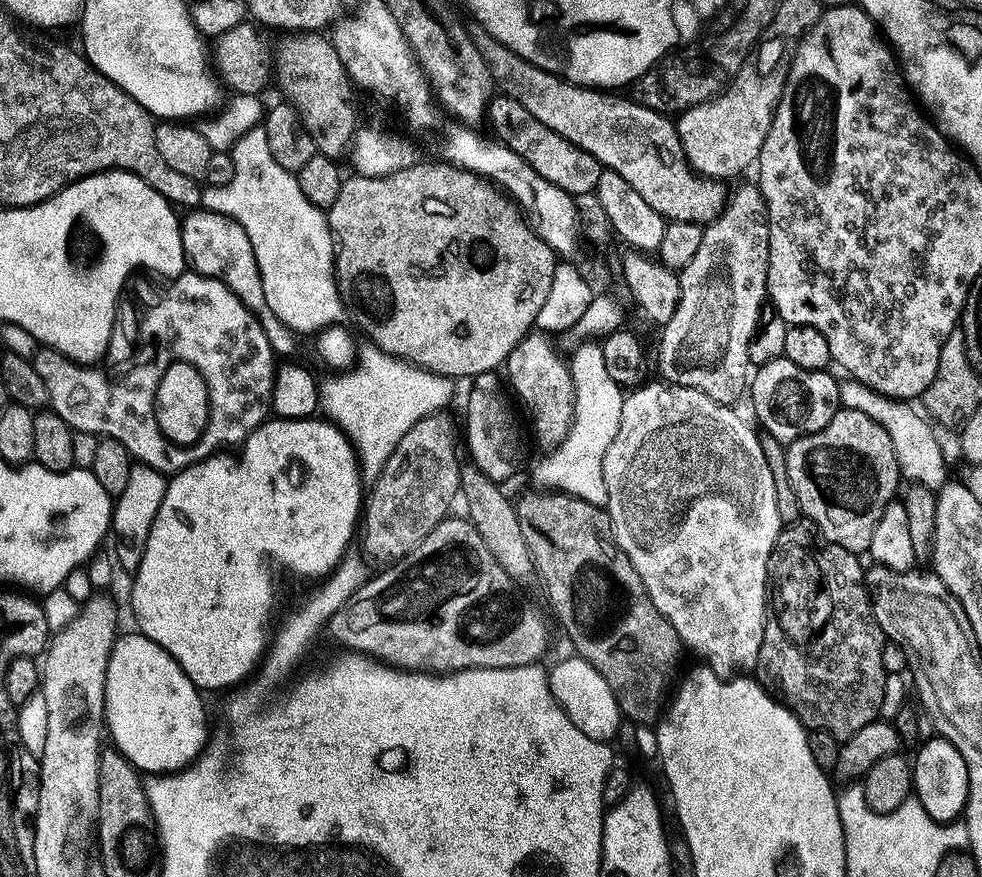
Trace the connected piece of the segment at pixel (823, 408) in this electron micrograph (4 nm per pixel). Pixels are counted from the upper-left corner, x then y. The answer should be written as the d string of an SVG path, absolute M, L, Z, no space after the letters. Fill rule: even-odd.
M785 359L770 362L751 377L750 400L751 396L756 416L764 423L763 431L774 434L786 446L830 426L842 408L837 377L828 372L802 370Z

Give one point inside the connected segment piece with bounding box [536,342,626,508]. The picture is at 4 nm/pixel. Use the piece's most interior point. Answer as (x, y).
(576, 468)

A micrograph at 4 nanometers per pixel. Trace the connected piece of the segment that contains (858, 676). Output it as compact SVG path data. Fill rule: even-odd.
M788 526L781 531L772 551L772 561L768 563L770 611L764 626L760 661L754 672L759 683L778 694L805 728L834 734L836 740L843 742L881 719L889 678L882 666L886 637L872 613L866 568L860 565L861 557L827 542L821 543L821 548L812 548L813 529L800 527Z

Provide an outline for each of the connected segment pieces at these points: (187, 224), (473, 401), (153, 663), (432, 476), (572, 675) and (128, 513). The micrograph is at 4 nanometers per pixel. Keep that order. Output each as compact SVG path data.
M194 210L187 213L181 223L181 236L187 267L205 279L220 280L243 302L255 316L265 331L266 338L276 356L282 360L293 359L298 350L297 335L288 329L278 318L266 299L265 286L258 270L257 256L254 254L249 235L236 220L207 210Z
M487 372L485 376L475 377L471 381L472 393L468 396L468 452L472 455L471 463L480 468L486 478L504 482L515 474L520 464L520 432L516 429L513 401L502 380L500 385L498 377L496 372Z
M135 634L136 636L124 636L121 635L119 639L117 639L116 643L112 647L112 657L110 658L110 662L108 663L108 677L106 678L106 702L104 703L104 711L106 713L106 724L107 727L110 729L110 736L112 732L112 740L111 743L114 745L117 752L121 752L126 759L132 764L133 768L136 769L137 772L141 774L151 774L153 777L162 776L165 774L175 774L177 772L183 772L185 768L189 768L190 765L196 763L197 760L200 759L201 756L204 755L206 749L209 747L210 739L208 740L208 712L204 709L204 700L205 697L202 695L201 689L197 688L196 683L187 676L182 670L182 666L178 666L178 662L175 658L171 656L169 652L166 650L162 650L162 646L158 646L153 642L153 640L147 640L144 635L142 634Z
M439 412L428 416L402 438L398 449L391 455L390 461L383 467L378 480L373 483L372 498L367 499L362 518L362 536L364 532L364 550L367 559L372 558L380 566L399 563L420 545L430 533L449 517L449 512L461 495L461 470L463 463L458 460L458 442L456 424L448 412Z
M579 658L571 659L551 669L548 687L552 690L552 698L570 718L570 722L574 722L574 726L586 734L586 738L596 740L599 744L608 744L620 732L620 703L616 700L614 690L610 690L610 682L606 682L606 678L602 678L594 666Z
M139 462L131 465L129 482L126 490L120 496L115 497L112 516L111 535L116 536L114 559L121 573L124 571L135 574L140 571L142 558L146 558L154 522L158 518L158 510L162 510L162 502L166 502L166 490L169 483L169 477L165 473Z

